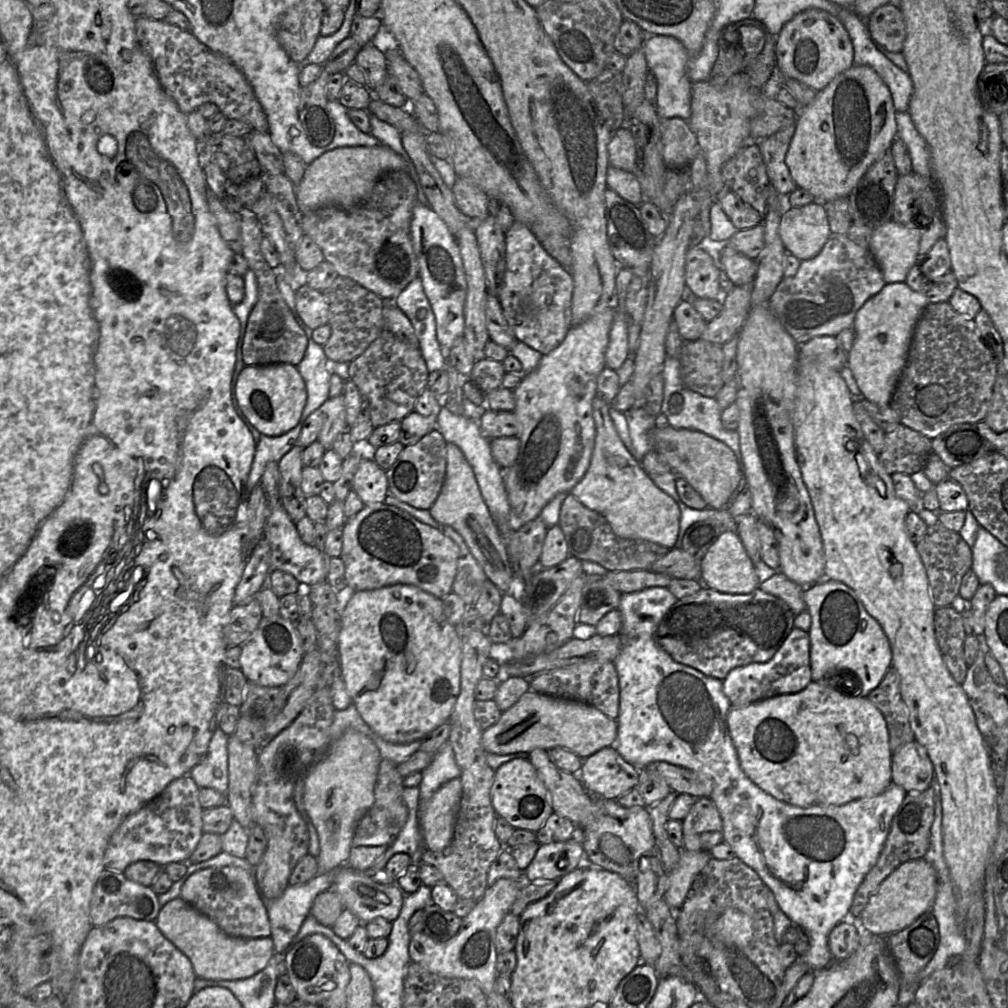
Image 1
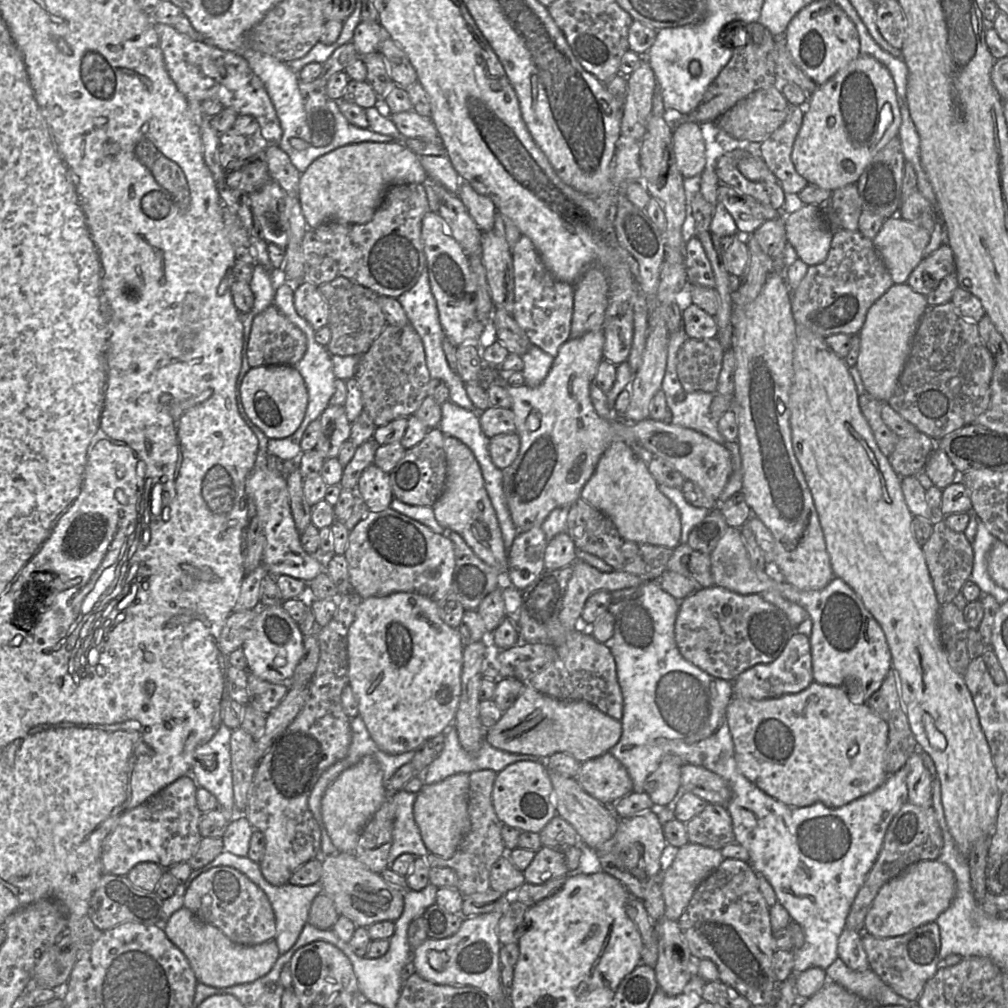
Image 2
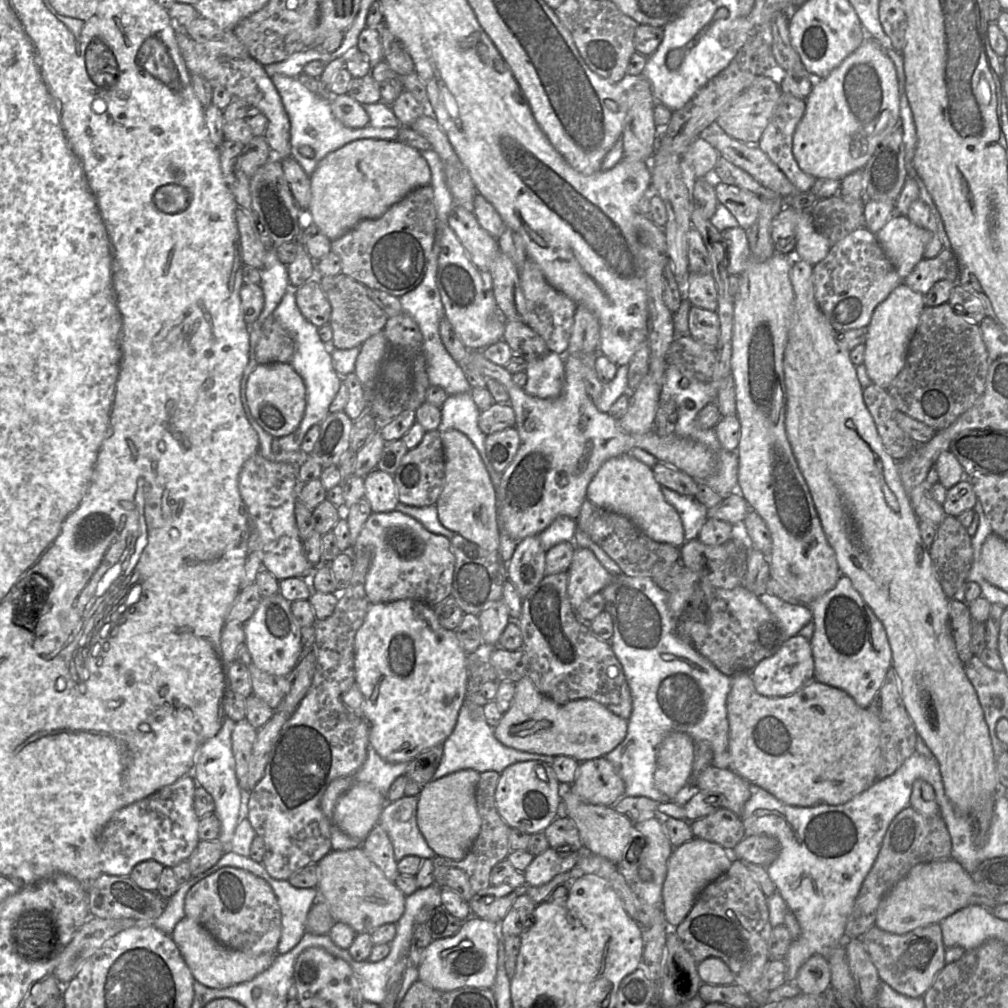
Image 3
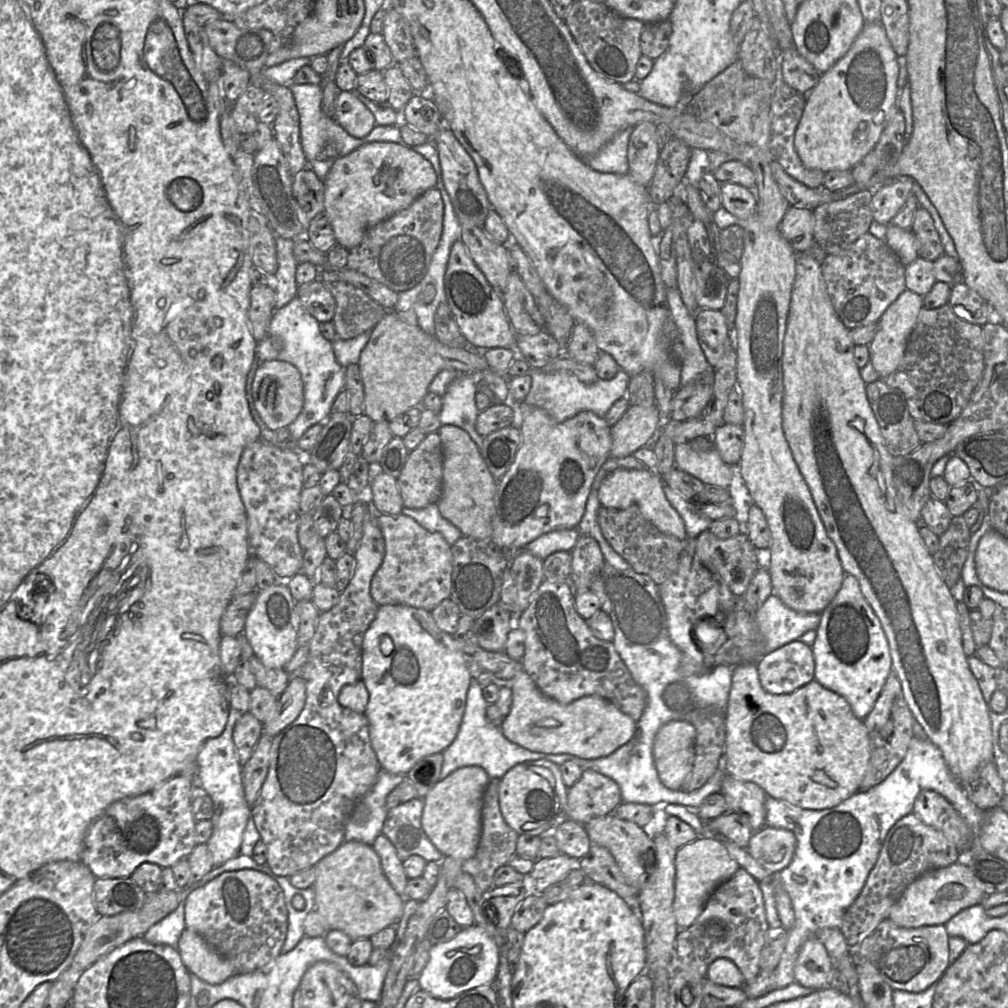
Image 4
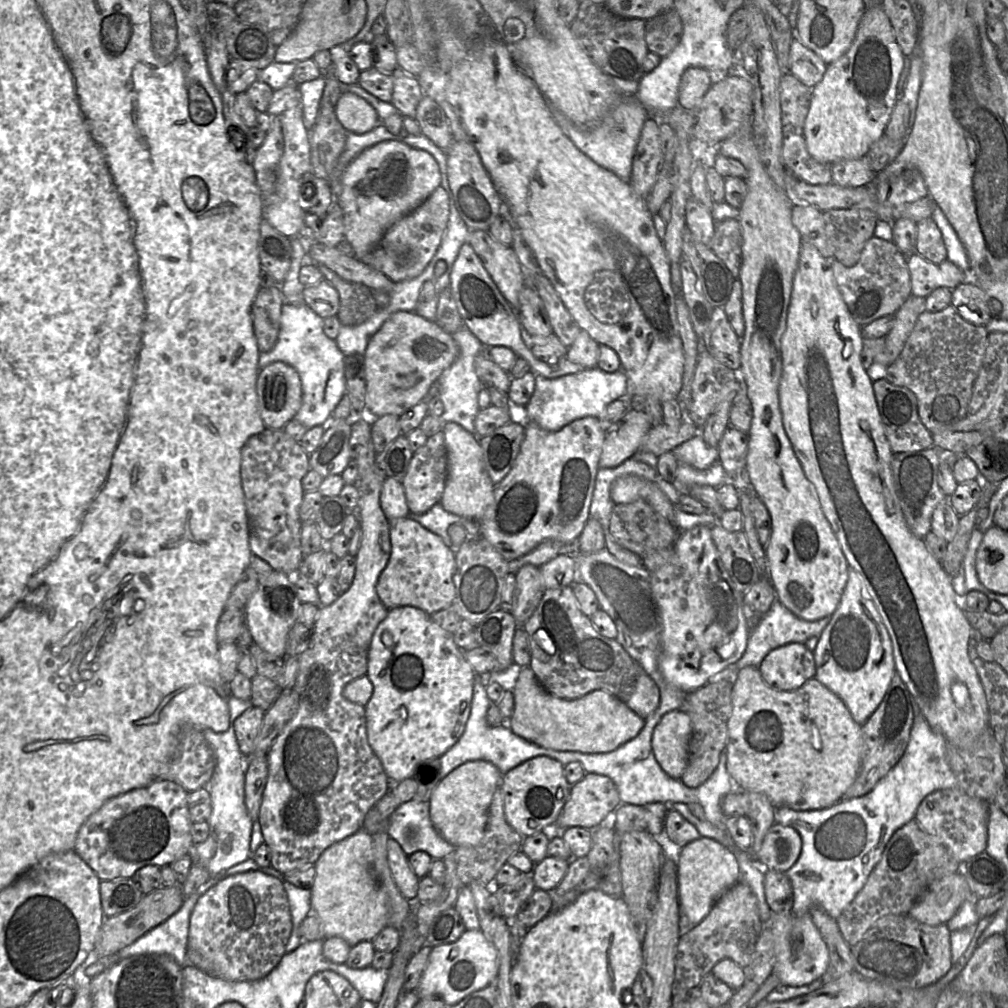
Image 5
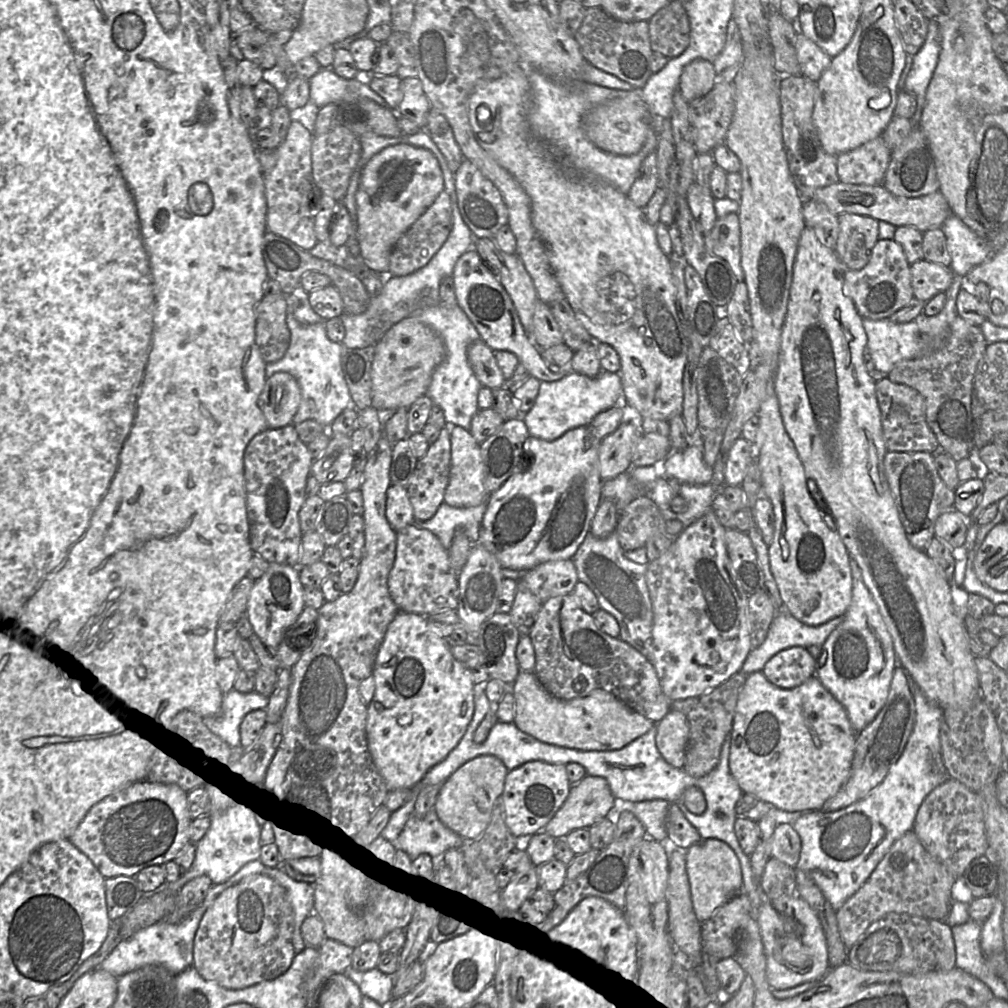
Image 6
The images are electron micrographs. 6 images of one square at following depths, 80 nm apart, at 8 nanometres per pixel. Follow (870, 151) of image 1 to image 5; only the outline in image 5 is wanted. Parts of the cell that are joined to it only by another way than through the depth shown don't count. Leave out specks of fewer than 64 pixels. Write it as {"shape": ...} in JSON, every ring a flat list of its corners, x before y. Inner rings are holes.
{"shape":[[882,5,866,8,852,45,841,58,828,65,822,80,812,89,804,123,804,138,807,151,813,159,833,165,844,160,860,159,868,153,870,147,884,134,899,99,897,86,905,58]]}

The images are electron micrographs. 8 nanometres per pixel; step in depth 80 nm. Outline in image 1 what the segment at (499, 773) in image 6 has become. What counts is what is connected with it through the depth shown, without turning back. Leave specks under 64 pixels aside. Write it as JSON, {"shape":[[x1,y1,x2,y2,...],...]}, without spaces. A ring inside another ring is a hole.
{"shape":[[454,778,442,785,430,799,420,801,418,821,426,849,442,852,450,845,461,795,461,780]]}

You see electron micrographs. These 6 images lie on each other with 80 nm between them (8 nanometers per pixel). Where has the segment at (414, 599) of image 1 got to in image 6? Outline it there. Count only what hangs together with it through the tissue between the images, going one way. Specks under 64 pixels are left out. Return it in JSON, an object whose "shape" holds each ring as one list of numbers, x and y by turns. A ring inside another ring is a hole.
{"shape":[[399,611,387,628,383,642,375,660,372,676,375,679,376,688,373,700,367,706,367,738,373,762,389,790,396,790,401,788,412,789,425,777,430,769,432,769,448,756,448,754,460,742,467,730,475,709,475,684,472,679,471,670,454,658,451,652,450,640,441,637,439,633,433,629,425,616,416,613]]}

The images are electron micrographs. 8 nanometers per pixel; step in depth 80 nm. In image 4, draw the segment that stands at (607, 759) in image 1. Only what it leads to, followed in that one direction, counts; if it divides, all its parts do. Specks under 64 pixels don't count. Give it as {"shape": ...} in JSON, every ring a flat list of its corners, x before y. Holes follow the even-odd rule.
{"shape":[[586,769,583,770,580,779,567,790,563,817,584,825,592,818,613,813,622,802,620,788,613,779,595,770]]}

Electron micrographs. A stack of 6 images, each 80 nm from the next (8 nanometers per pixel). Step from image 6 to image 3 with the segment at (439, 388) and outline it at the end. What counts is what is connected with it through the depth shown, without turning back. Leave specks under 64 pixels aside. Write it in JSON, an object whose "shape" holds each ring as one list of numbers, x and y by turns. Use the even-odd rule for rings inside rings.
{"shape":[[471,392,449,395,441,407,442,419,438,430,444,432,455,429,471,440,482,459,497,494,501,474,494,470,486,455,485,439,487,435,482,433,478,425,480,412,473,401]]}

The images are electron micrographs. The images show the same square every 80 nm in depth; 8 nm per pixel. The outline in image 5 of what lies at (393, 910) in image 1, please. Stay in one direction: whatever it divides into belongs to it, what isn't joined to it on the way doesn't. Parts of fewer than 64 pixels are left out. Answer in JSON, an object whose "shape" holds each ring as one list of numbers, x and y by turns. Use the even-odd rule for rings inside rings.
{"shape":[[361,829,328,847,314,864,316,876,311,888,313,912,321,921,325,938,340,937,351,947,362,941,372,941,387,925,389,900,373,871,373,835]]}

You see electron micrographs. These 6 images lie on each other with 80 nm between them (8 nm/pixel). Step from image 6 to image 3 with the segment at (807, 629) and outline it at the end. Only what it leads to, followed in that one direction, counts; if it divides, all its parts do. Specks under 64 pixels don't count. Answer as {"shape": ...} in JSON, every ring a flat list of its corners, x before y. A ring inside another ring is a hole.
{"shape":[[768,592,759,596,759,599,777,619,786,640,798,635,813,620,808,605,788,603]]}

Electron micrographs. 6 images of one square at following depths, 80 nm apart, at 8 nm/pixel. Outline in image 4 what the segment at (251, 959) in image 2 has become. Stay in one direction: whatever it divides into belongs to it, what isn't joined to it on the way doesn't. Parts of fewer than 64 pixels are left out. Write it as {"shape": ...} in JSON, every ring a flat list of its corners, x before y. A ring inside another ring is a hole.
{"shape":[[185,928,177,949,187,970,202,981,219,985,237,974,234,966,219,955,198,933]]}

